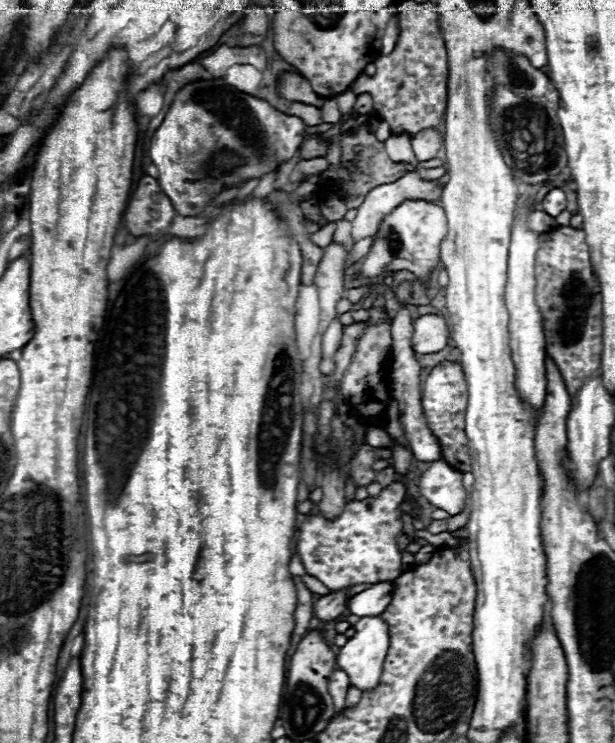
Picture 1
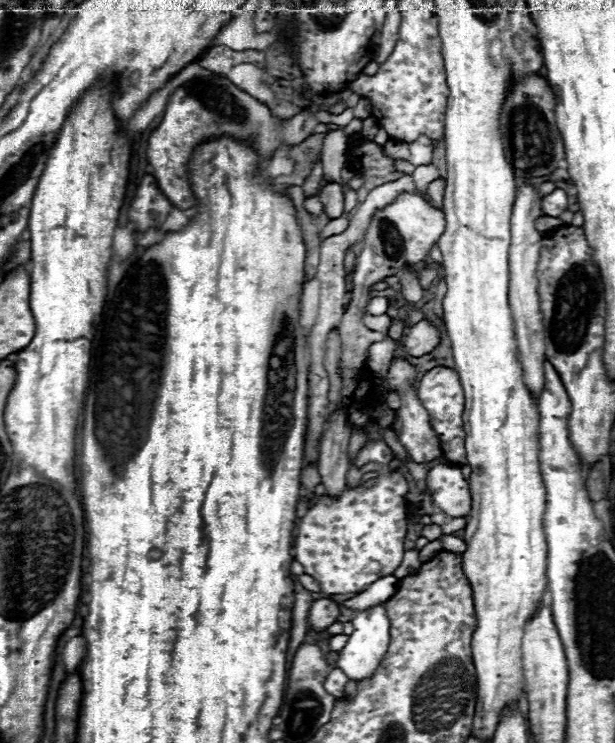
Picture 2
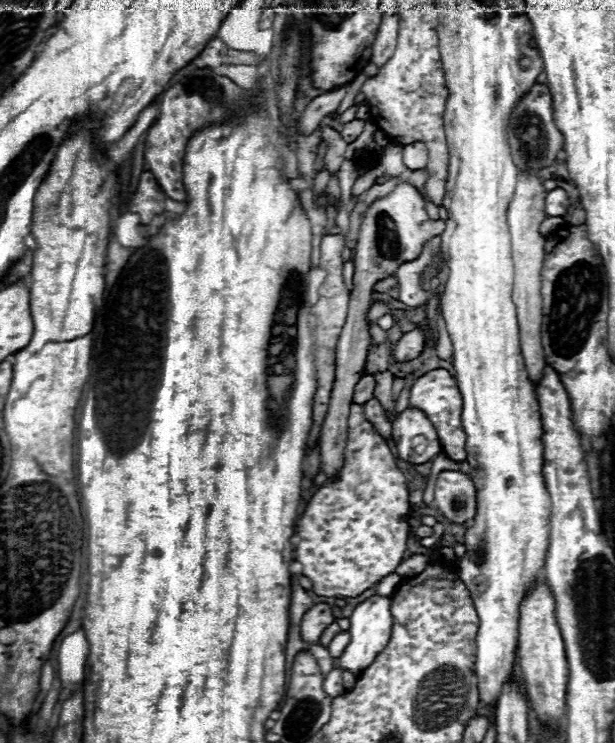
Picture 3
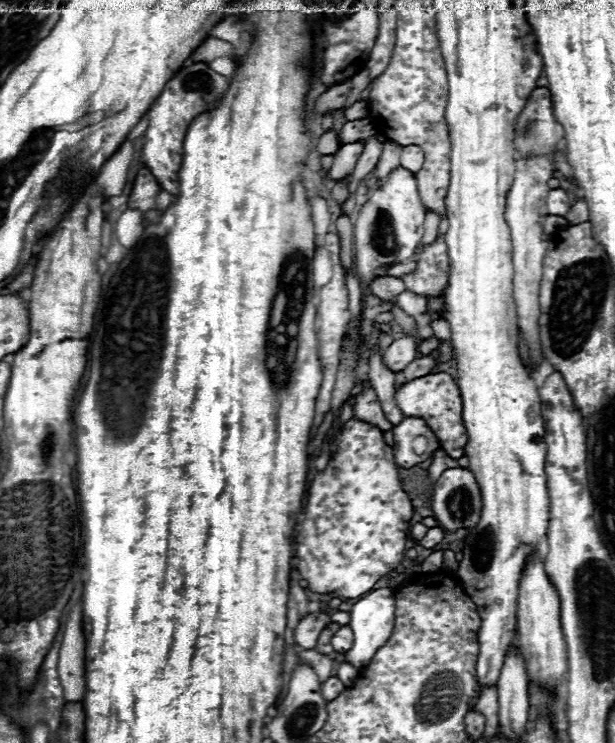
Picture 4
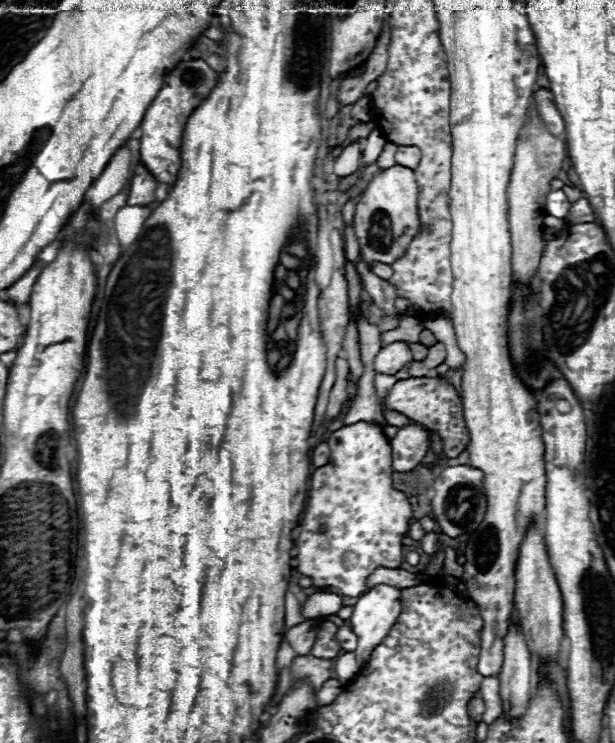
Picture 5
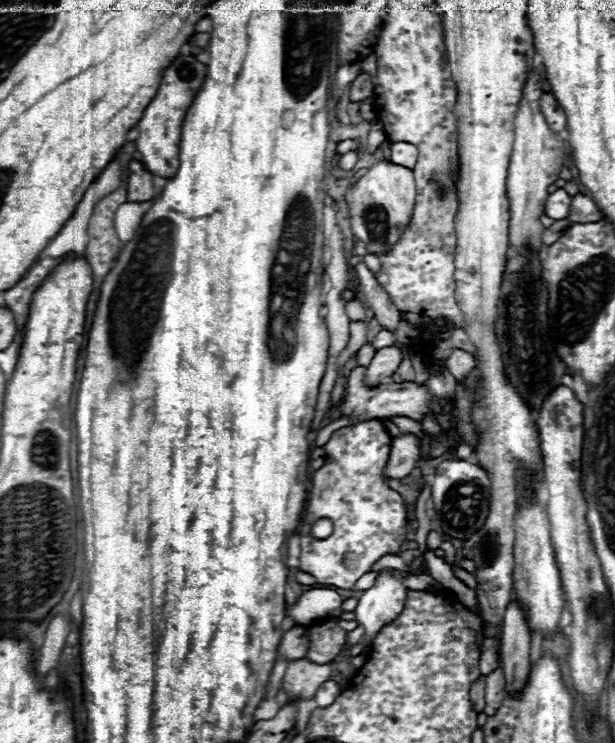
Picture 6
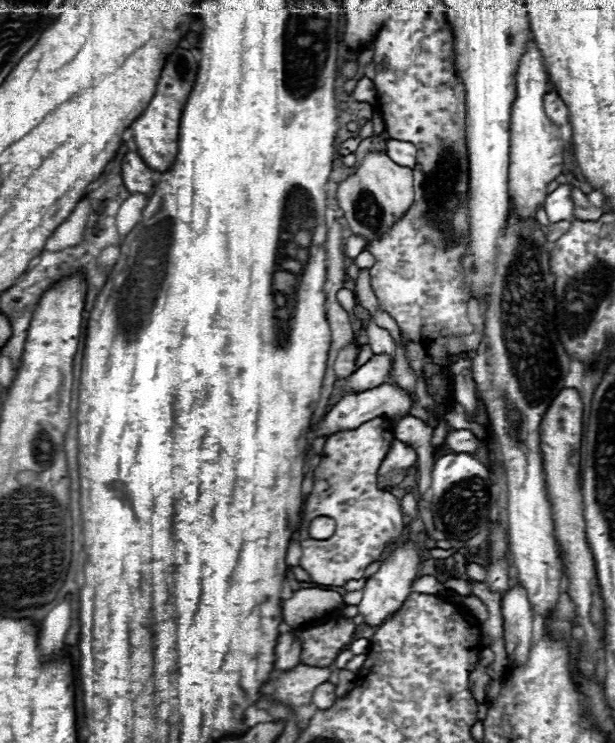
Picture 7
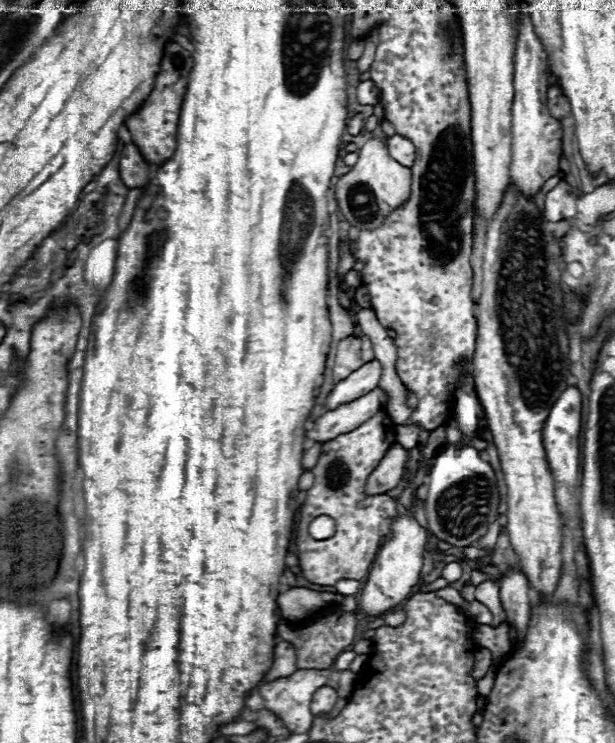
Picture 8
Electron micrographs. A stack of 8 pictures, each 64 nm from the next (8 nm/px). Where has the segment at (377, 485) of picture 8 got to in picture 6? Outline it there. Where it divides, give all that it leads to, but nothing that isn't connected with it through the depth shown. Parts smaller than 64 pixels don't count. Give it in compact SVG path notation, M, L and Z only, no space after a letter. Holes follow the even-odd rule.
M400 434L392 438L392 448L390 448L390 460L384 470L388 478L404 478L406 474L416 468L416 464L422 458L422 444L416 434Z

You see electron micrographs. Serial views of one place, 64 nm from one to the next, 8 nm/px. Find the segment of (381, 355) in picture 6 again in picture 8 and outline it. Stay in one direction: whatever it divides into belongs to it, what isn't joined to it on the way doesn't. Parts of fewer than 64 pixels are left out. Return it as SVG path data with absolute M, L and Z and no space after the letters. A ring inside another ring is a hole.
M370 360L358 370L354 370L348 378L338 382L330 396L326 398L326 410L332 410L334 406L340 406L342 402L350 402L354 398L360 398L362 394L374 390L382 376L382 364L378 360Z

